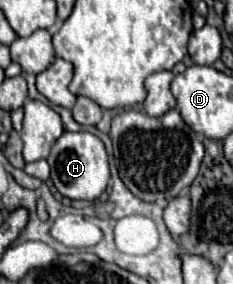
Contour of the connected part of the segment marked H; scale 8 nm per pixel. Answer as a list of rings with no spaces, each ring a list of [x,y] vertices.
[[[65,131],[53,145],[47,163],[51,165],[51,181],[57,187],[57,191],[73,201],[93,201],[101,197],[101,193],[107,187],[109,181],[107,151],[103,141],[93,133]]]

